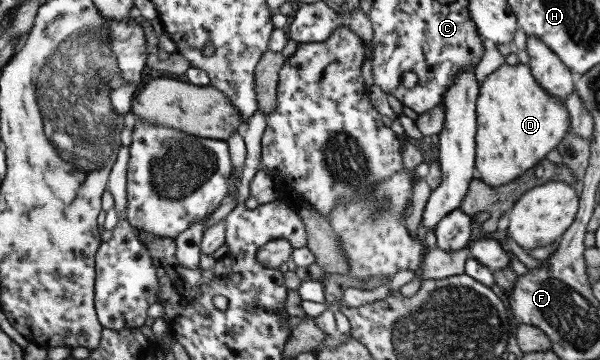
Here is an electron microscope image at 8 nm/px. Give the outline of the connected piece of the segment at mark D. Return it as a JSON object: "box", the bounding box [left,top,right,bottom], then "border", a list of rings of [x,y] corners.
{"box":[474,62,569,188],"border":[[[519,62],[511,66],[503,63],[486,75],[478,84],[474,106],[475,177],[492,188],[509,183],[533,168],[569,131],[569,115],[564,102],[551,97],[534,80],[528,64]]]}

